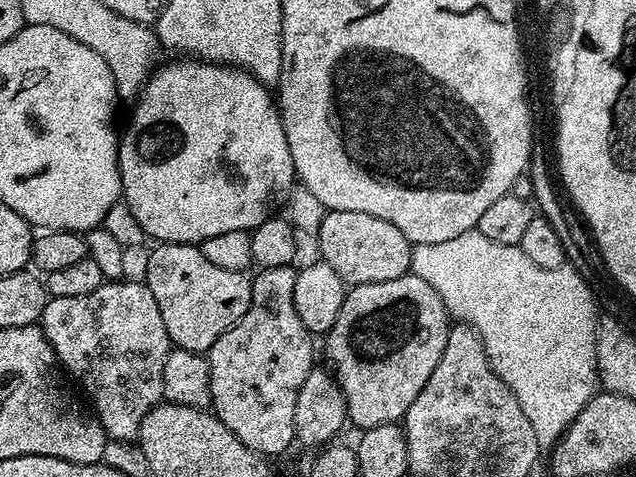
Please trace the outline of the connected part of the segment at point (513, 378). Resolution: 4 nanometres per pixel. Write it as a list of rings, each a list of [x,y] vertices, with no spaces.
[[[477,228],[464,232],[460,236],[452,236],[452,240],[444,240],[441,244],[415,245],[410,252],[410,269],[420,280],[424,280],[424,284],[432,284],[432,288],[436,288],[451,319],[469,326],[478,334],[480,341],[483,342],[483,348],[486,349],[486,354],[490,358],[491,368],[512,392],[512,396],[516,396],[524,416],[532,424],[532,432],[536,432],[539,447],[553,448],[572,424],[572,420],[576,420],[576,416],[580,416],[584,404],[588,404],[588,400],[592,400],[600,390],[598,361],[596,360],[596,336],[598,335],[600,311],[598,311],[597,304],[594,303],[594,294],[590,291],[589,284],[578,275],[581,273],[570,264],[551,270],[536,268],[536,264],[532,264],[532,260],[528,260],[528,256],[524,256],[521,246],[496,244],[492,240],[488,240],[488,236],[481,234]]]

